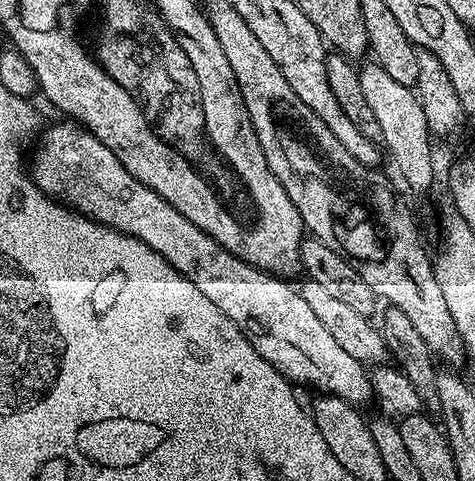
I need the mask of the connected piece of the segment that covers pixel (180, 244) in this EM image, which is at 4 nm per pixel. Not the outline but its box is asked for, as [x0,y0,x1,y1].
[30,119,373,407]

